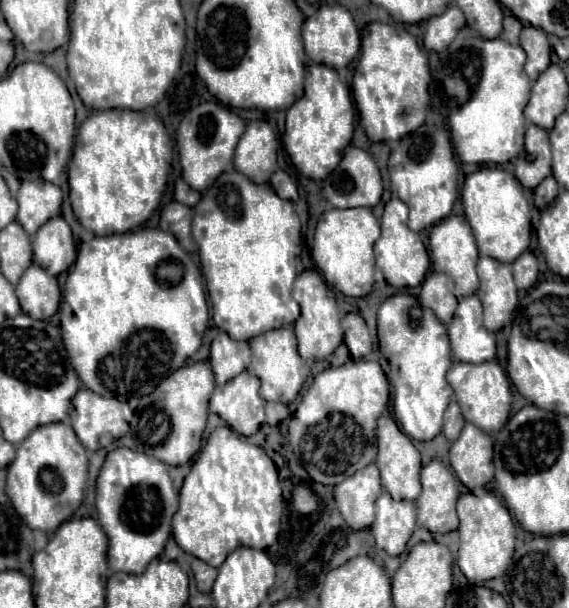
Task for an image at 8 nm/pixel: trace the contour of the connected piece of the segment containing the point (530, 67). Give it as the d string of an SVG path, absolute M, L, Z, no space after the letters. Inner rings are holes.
M524 26L520 34L520 46L528 56L524 64L524 72L534 82L538 74L542 74L542 70L546 70L546 66L550 64L550 44L546 40L544 30L534 26Z

